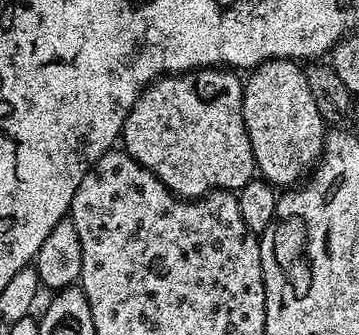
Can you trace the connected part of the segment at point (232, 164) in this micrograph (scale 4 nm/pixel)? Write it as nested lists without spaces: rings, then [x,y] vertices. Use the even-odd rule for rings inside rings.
[[[201,68],[195,72],[158,78],[141,90],[134,108],[130,108],[126,116],[122,131],[123,149],[131,158],[138,160],[138,164],[154,172],[154,176],[158,176],[158,180],[162,180],[166,189],[177,198],[202,198],[212,190],[239,192],[258,174],[242,116],[243,99],[244,82],[241,75],[231,68]]]

